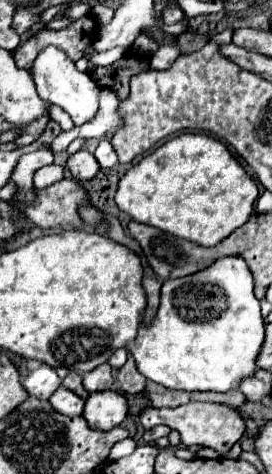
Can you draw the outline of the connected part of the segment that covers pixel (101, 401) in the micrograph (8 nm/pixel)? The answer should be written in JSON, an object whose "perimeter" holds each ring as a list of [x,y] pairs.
{"perimeter":[[[99,391],[91,393],[85,403],[83,417],[87,419],[91,429],[97,431],[109,431],[117,427],[127,415],[127,401],[117,391]]]}

